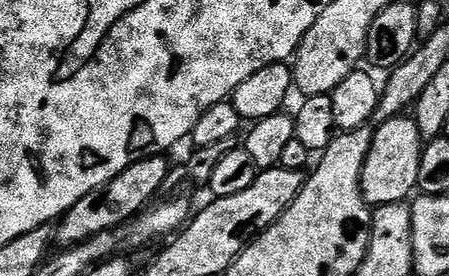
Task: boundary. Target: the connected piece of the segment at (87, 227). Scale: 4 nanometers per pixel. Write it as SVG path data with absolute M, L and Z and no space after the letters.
M163 155L147 156L145 160L134 162L104 187L86 194L86 198L79 200L59 221L60 229L55 229L55 239L59 243L61 240L61 245L75 246L103 232L113 232L119 224L126 224L133 216L139 216L157 199L155 196L160 187L168 184L170 165L164 159Z

